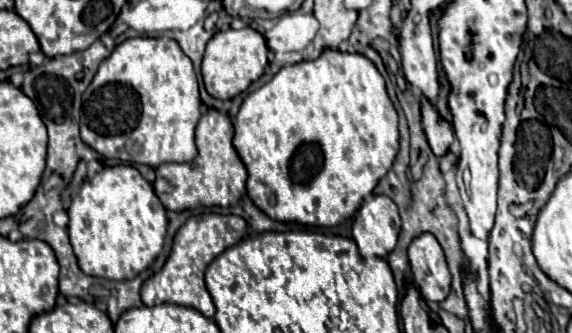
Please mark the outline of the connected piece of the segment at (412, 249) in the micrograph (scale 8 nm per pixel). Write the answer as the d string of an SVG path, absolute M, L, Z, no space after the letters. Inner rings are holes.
M431 234L417 236L409 246L409 266L413 280L425 302L443 302L451 288L451 274L443 248Z

